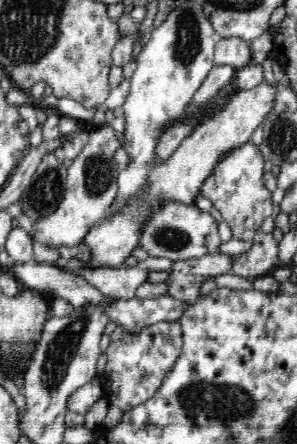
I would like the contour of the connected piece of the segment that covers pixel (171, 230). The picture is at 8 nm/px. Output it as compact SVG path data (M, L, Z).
M166 202L160 210L150 216L141 238L142 250L152 258L170 258L173 261L194 259L218 252L221 245L218 226L210 213L198 209L197 205Z

